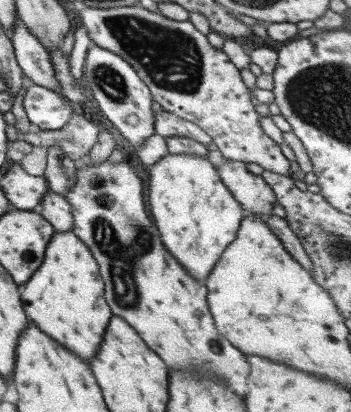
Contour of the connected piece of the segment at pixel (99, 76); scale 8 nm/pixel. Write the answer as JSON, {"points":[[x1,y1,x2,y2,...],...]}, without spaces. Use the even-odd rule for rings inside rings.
{"points":[[94,46,85,54,81,75,85,76,86,88,93,96,97,108,109,120,111,127,115,128,134,149,154,133,152,98,148,86,141,82,133,67,121,56]]}

